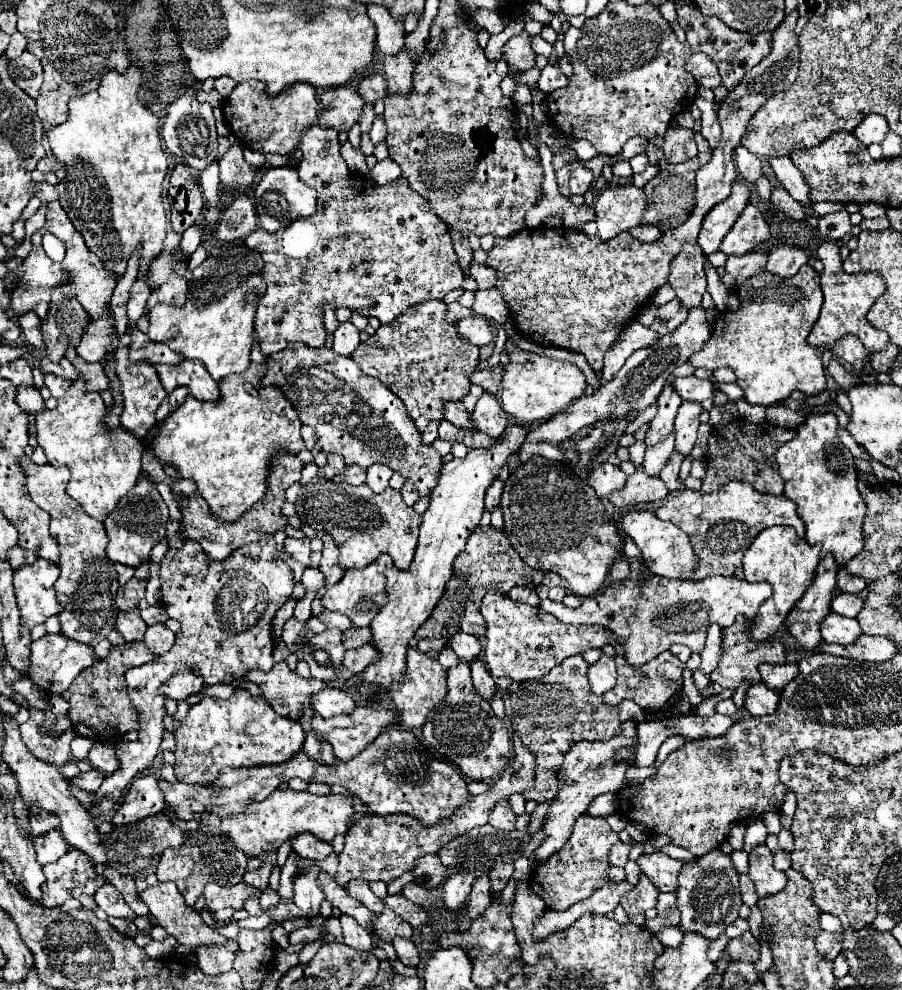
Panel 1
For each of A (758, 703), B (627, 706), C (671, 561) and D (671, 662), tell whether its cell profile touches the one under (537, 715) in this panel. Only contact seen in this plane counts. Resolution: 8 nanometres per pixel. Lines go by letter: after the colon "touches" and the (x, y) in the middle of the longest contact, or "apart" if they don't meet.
A: apart
B: touches (618, 714)
C: apart
D: touches (607, 702)

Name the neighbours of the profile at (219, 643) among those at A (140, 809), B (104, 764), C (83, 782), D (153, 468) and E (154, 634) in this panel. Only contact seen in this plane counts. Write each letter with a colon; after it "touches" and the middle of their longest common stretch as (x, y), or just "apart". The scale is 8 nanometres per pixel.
A: touches (126, 789)
B: touches (117, 760)
C: touches (100, 786)
D: touches (232, 552)
E: touches (170, 648)

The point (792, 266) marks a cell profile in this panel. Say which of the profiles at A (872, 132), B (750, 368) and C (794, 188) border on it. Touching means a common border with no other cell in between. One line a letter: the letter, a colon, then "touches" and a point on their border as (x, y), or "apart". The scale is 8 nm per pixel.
A: apart
B: touches (788, 276)
C: apart

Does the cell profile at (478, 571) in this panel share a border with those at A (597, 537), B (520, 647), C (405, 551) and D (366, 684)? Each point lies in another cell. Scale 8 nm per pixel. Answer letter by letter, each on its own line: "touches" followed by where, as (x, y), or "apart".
A: touches (519, 555)
B: touches (481, 605)
C: apart
D: touches (463, 549)

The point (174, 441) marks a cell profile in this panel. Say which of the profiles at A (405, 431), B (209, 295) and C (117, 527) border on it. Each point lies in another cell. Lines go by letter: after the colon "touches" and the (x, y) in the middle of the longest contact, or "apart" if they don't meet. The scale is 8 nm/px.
A: touches (282, 391)
B: touches (235, 373)
C: apart

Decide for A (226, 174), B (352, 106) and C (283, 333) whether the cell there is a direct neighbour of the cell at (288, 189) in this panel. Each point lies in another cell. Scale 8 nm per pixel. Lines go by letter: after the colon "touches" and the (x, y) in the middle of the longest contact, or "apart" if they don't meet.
A: touches (256, 180)
B: apart
C: touches (301, 217)

